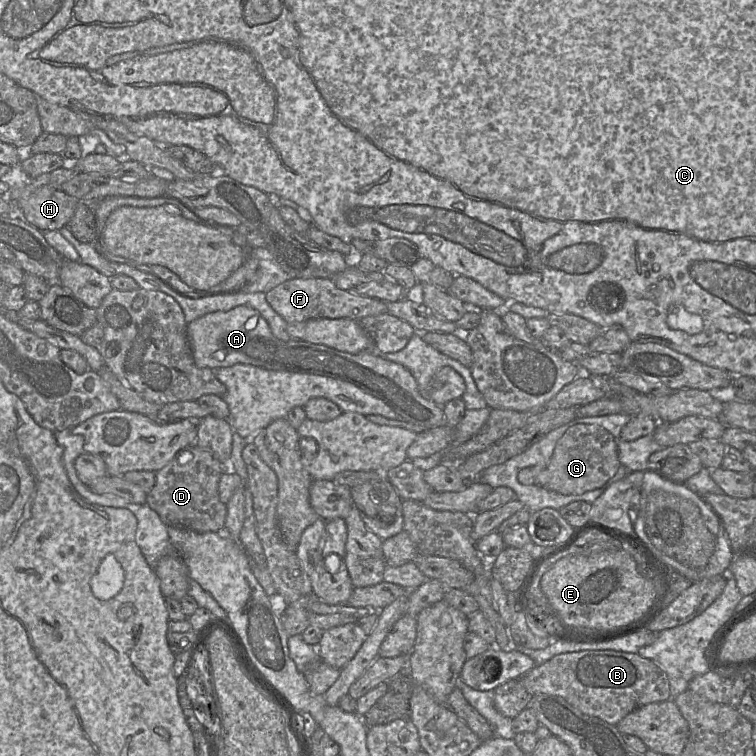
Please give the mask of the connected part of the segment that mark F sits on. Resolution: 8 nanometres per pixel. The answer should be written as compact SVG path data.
M292 278L265 293L270 306L287 323L315 318L348 318L359 321L367 316L387 313L384 301L339 289L331 278Z

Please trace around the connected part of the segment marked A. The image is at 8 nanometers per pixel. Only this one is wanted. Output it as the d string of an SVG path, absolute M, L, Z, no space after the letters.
M237 306L229 311L205 314L187 324L187 336L195 364L216 369L247 364L268 370L321 375L349 382L364 392L382 400L401 420L431 429L445 425L442 407L424 398L411 372L376 351L350 354L321 344L276 338L267 321L253 308Z

